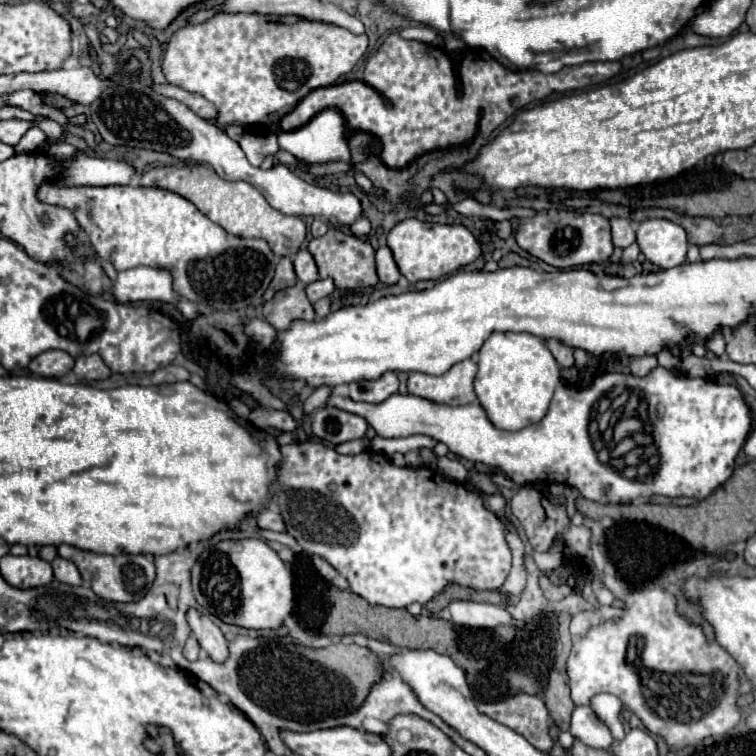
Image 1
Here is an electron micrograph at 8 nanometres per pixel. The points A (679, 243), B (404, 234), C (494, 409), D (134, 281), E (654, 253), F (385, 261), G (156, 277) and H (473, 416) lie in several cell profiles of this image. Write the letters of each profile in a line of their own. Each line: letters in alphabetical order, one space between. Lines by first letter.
A E
B
C
D G
F
H

